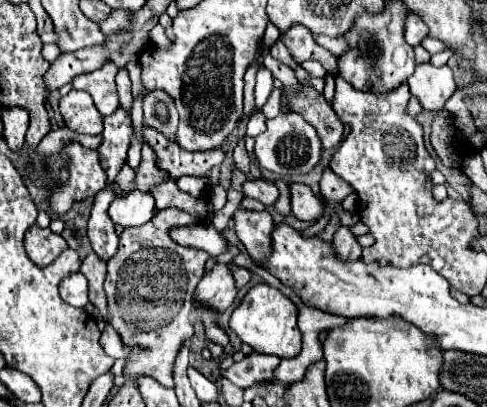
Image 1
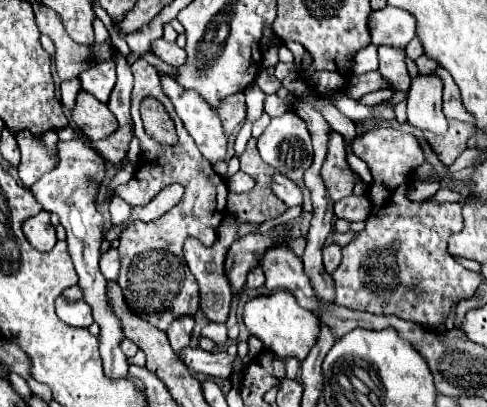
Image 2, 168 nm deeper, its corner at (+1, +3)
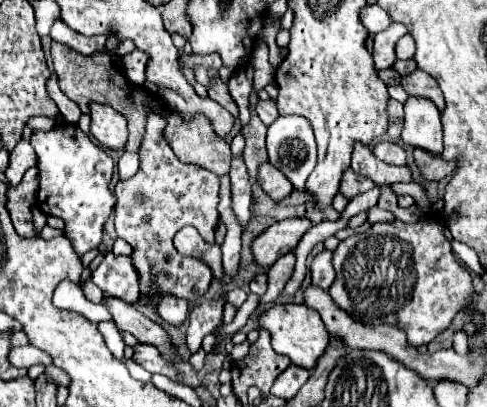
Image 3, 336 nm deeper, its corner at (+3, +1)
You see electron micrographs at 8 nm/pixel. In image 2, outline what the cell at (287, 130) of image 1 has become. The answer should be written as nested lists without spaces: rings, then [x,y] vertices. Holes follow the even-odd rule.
[[[292,110],[286,114],[272,118],[262,136],[258,138],[258,150],[266,164],[270,164],[278,174],[288,176],[290,180],[300,180],[304,170],[312,164],[312,142],[304,120],[300,120]]]

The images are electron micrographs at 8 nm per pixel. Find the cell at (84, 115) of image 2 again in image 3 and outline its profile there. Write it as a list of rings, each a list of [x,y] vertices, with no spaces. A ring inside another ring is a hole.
[[[90,104],[90,132],[92,136],[110,150],[124,150],[128,142],[126,118],[106,104]]]

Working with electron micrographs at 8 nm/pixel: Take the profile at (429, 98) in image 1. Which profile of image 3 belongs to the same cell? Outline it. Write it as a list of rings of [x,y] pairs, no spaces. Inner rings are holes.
[[[410,96],[406,100],[402,140],[412,148],[420,148],[430,154],[442,152],[440,110],[428,98]]]

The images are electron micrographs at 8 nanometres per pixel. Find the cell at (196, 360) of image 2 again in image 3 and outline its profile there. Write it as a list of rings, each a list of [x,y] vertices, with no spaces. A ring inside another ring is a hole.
[[[106,296],[102,300],[102,304],[108,308],[108,312],[112,314],[112,320],[116,322],[116,326],[120,330],[134,334],[142,344],[156,346],[166,360],[176,362],[176,354],[174,354],[174,348],[170,344],[170,338],[156,322],[146,318],[132,304],[128,304],[120,298],[114,298],[114,296]]]

